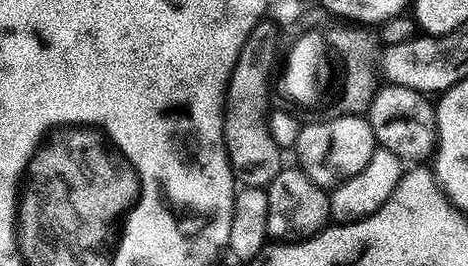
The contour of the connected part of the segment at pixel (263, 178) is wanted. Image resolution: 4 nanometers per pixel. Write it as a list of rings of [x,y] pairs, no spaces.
[[[263,19],[255,27],[255,31],[247,35],[247,43],[243,43],[243,51],[239,51],[239,59],[231,71],[229,90],[225,93],[223,139],[229,166],[233,168],[234,178],[250,189],[265,189],[283,167],[283,151],[271,139],[265,122],[271,108],[269,76],[273,73],[273,64],[277,61],[277,65],[279,61],[277,32],[278,26],[273,21]]]

